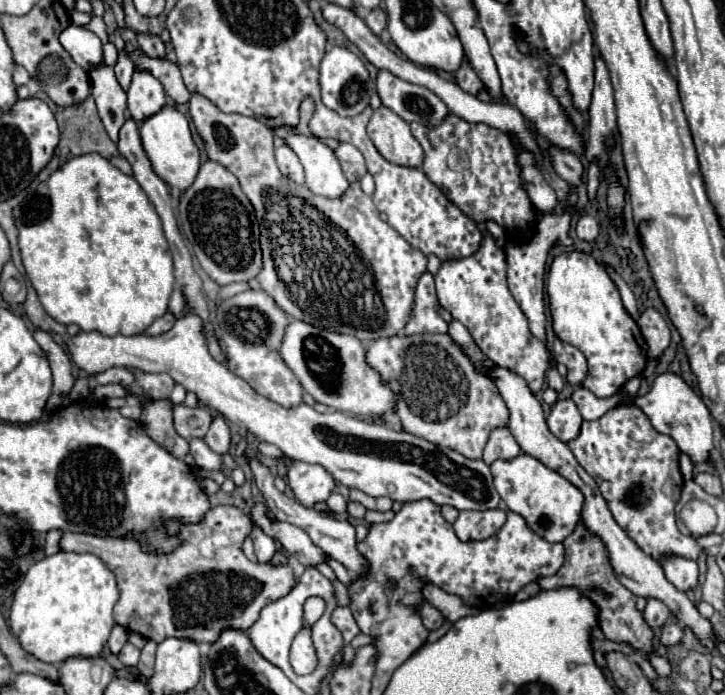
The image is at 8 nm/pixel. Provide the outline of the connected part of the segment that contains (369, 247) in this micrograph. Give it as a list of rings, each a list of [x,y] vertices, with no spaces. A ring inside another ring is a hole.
[[[192,94],[189,100],[189,113],[193,125],[203,139],[205,153],[211,161],[221,163],[237,179],[255,209],[261,231],[261,251],[263,251],[263,269],[259,271],[259,285],[275,299],[275,303],[289,313],[291,317],[315,325],[319,329],[349,333],[361,341],[373,341],[379,337],[393,337],[403,331],[411,317],[411,305],[415,295],[415,285],[419,277],[427,271],[427,255],[411,247],[389,223],[379,219],[371,197],[367,197],[359,183],[351,183],[343,197],[325,199],[313,195],[305,185],[295,185],[287,181],[277,169],[273,157],[273,129],[255,117],[225,117],[209,99],[199,94]],[[273,261],[283,261],[287,269],[293,271],[291,281],[279,277],[279,269]]]

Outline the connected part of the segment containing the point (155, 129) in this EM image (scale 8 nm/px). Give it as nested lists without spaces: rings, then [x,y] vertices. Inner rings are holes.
[[[165,105],[159,113],[143,119],[139,123],[139,135],[141,135],[143,149],[149,157],[155,173],[159,173],[159,177],[163,181],[167,181],[169,187],[177,187],[179,191],[185,191],[195,181],[195,175],[201,165],[199,163],[199,149],[193,143],[187,117],[177,107]]]

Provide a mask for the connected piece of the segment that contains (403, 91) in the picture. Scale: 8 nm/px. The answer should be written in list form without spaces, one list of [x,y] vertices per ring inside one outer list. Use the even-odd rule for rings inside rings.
[[[381,71],[377,77],[377,93],[385,107],[393,109],[407,123],[417,121],[425,127],[437,127],[449,115],[447,105],[429,89],[403,81],[389,71]]]

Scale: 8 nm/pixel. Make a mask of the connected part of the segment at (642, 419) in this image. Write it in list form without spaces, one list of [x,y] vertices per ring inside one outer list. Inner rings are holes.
[[[617,405],[595,421],[583,421],[581,433],[567,443],[581,467],[595,479],[613,519],[653,559],[665,553],[697,559],[701,547],[683,535],[675,523],[675,505],[683,489],[679,449],[675,441],[657,433],[637,405]]]

